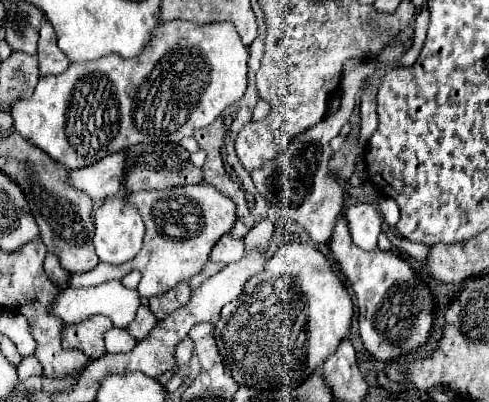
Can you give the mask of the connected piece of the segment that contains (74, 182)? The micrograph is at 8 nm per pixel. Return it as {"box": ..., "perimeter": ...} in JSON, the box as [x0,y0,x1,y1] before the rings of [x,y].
{"box":[67,152,125,202],"perimeter":[[[117,152],[105,156],[97,164],[69,170],[67,182],[75,190],[85,192],[97,202],[109,196],[117,196],[123,190],[123,178],[125,178],[125,156],[123,152]]]}

